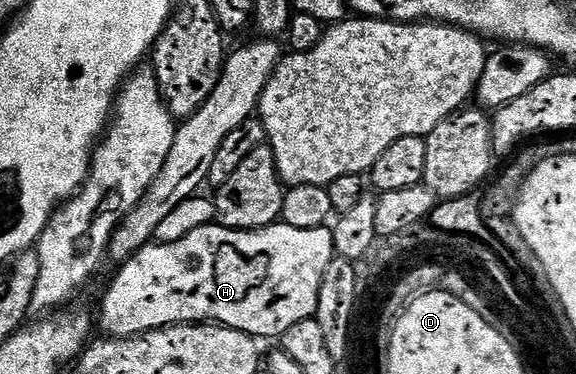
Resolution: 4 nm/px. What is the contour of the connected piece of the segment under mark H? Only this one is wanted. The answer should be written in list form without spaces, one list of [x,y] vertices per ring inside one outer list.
[[[210,223],[183,235],[171,243],[150,243],[138,249],[132,257],[120,262],[113,282],[101,297],[97,321],[106,338],[139,337],[153,329],[169,325],[212,323],[226,325],[248,333],[254,339],[280,338],[295,323],[308,321],[317,312],[317,297],[325,270],[334,260],[333,230],[300,229],[284,223],[274,223],[266,229],[227,229],[220,223]]]

